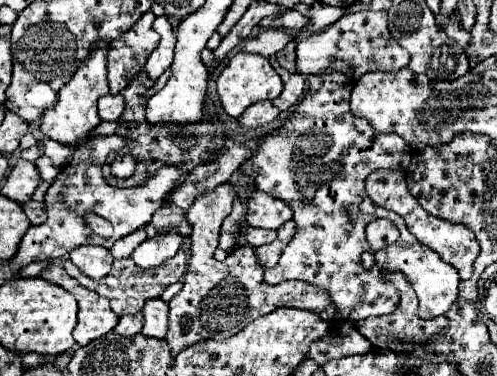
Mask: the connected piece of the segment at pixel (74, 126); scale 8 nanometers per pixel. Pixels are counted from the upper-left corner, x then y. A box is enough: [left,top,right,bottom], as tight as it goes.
[40,41,110,145]

